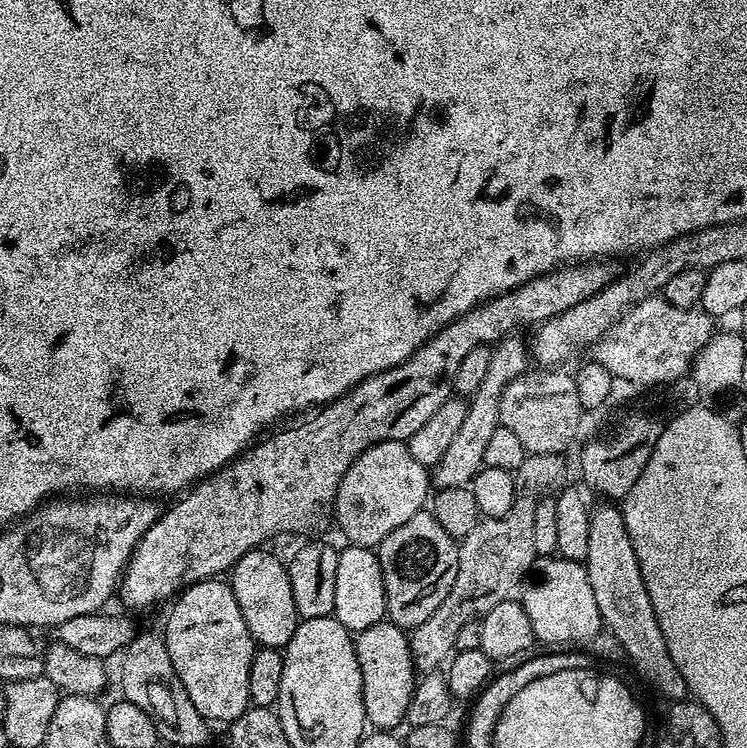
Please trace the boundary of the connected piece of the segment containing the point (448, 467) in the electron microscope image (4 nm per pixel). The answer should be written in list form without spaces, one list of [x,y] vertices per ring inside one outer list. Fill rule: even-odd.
[[[513,334],[505,336],[492,348],[490,356],[490,367],[486,370],[486,375],[482,385],[478,390],[471,393],[467,401],[466,419],[462,421],[462,427],[458,429],[457,436],[450,442],[450,447],[446,454],[434,466],[434,484],[437,489],[442,488],[463,488],[471,485],[472,479],[480,473],[483,467],[486,445],[490,442],[490,437],[494,430],[499,427],[500,415],[498,406],[502,390],[514,380],[514,378],[527,371],[530,364],[530,352],[527,343]]]

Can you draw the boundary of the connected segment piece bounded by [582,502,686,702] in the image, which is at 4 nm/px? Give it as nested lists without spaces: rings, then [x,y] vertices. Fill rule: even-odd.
[[[611,503],[601,504],[604,505],[592,512],[588,523],[586,558],[582,563],[588,571],[603,627],[612,632],[625,651],[627,663],[632,663],[633,670],[654,691],[661,692],[668,702],[679,701],[683,697],[680,695],[685,695],[686,692],[684,679],[674,666],[674,658],[670,658],[670,650],[666,650],[666,638],[662,638],[662,626],[658,626],[650,594],[646,594],[642,570],[626,530],[624,513]]]

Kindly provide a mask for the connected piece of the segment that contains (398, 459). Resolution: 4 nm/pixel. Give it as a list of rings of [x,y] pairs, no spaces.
[[[387,440],[381,444],[373,444],[346,470],[346,474],[340,480],[336,491],[334,505],[334,524],[340,527],[340,532],[345,536],[349,545],[357,548],[375,549],[390,534],[390,530],[398,530],[402,522],[414,518],[429,503],[430,472],[422,462],[410,454],[407,443],[402,440]]]

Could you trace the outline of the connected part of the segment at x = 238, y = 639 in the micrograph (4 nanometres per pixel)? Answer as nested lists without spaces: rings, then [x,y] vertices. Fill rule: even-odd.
[[[220,578],[199,580],[179,593],[172,606],[162,635],[170,654],[170,662],[174,666],[174,674],[178,674],[194,710],[198,710],[198,714],[202,714],[209,722],[237,720],[250,707],[250,662],[257,645],[246,626],[246,618],[242,618],[242,610],[238,606],[238,598],[234,598],[231,583]]]

